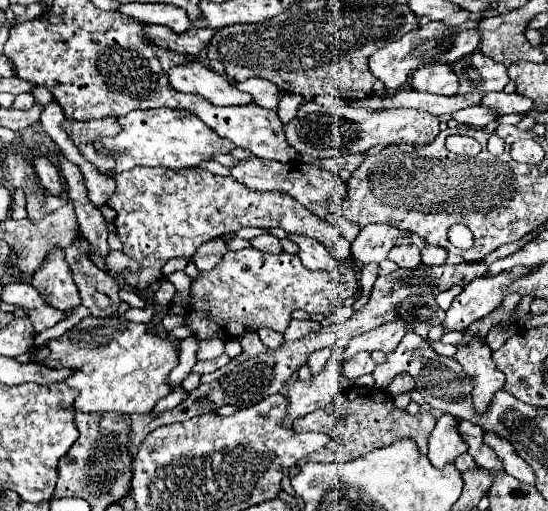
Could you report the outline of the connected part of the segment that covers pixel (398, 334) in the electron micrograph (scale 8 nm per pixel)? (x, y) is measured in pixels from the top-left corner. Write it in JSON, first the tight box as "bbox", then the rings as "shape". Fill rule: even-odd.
{"bbox":[344,318,408,360],"shape":[[[396,318],[396,320],[390,320],[366,334],[360,334],[356,336],[352,342],[350,342],[350,348],[348,352],[344,354],[344,358],[348,360],[352,354],[360,352],[360,350],[382,350],[382,352],[392,352],[392,348],[398,346],[398,340],[408,332],[408,324],[404,318]]]}

